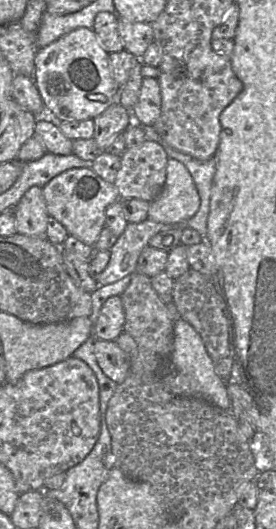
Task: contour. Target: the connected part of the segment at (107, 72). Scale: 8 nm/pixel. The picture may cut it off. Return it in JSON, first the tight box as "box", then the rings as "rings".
{"box":[34,27,122,121],"rings":[[[84,27],[77,28],[38,50],[35,57],[34,83],[45,106],[61,121],[94,119],[109,106],[119,103],[119,92],[122,87],[113,80],[109,54],[99,43],[94,31]]]}

